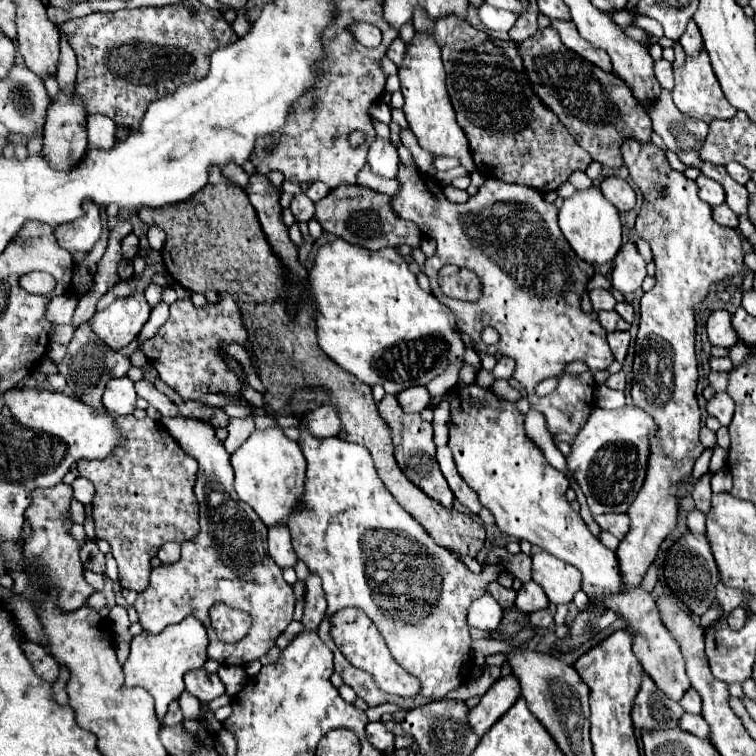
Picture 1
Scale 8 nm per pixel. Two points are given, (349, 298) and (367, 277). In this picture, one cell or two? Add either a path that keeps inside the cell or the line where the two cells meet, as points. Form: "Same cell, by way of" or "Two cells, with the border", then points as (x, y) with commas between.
Same cell, by way of (360, 288)

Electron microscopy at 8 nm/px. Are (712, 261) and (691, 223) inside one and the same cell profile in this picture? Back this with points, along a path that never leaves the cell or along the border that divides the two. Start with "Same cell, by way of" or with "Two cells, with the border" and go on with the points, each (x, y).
Same cell, by way of (714, 255)

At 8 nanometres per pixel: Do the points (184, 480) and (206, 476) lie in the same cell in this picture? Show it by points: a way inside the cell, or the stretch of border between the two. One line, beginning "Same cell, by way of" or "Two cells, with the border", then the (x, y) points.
Two cells, with the border (166, 429), (173, 436), (173, 439), (179, 443), (181, 449), (184, 449), (198, 463), (194, 492), (199, 504), (199, 533)

